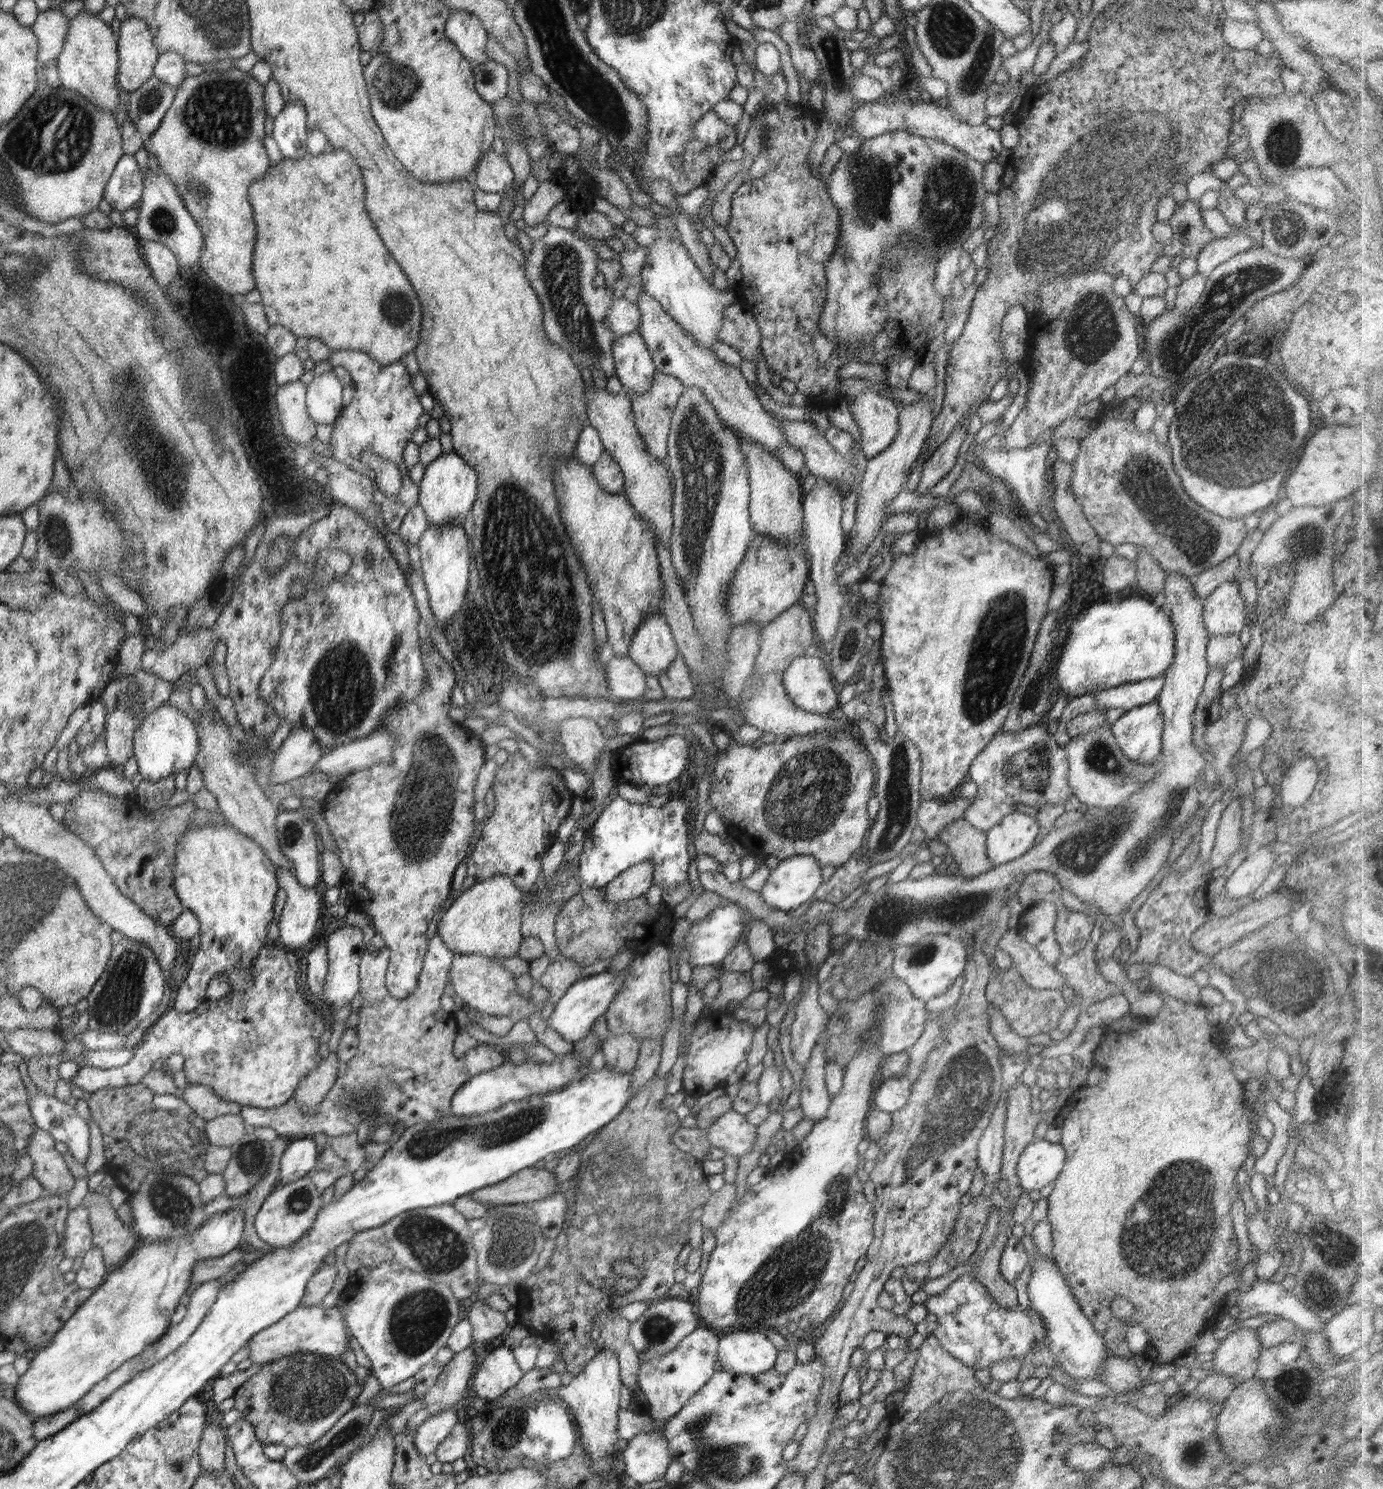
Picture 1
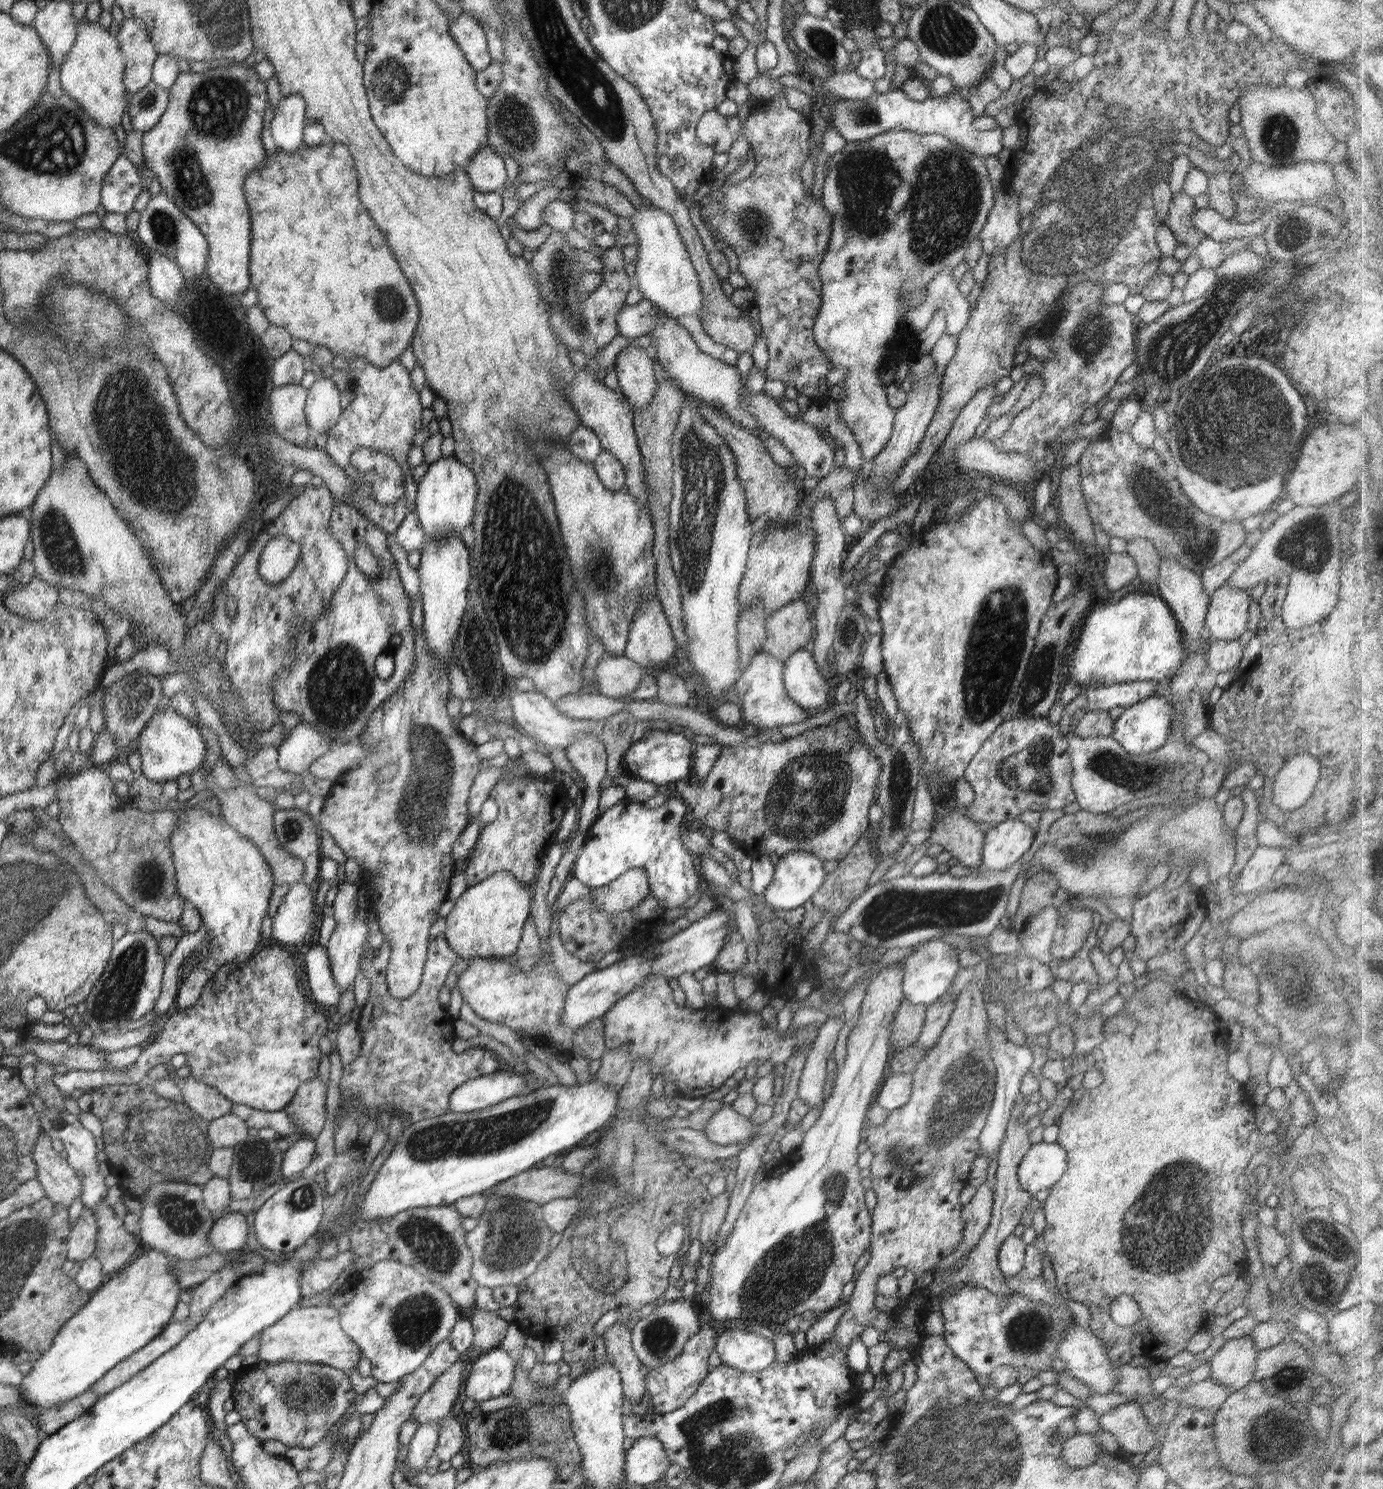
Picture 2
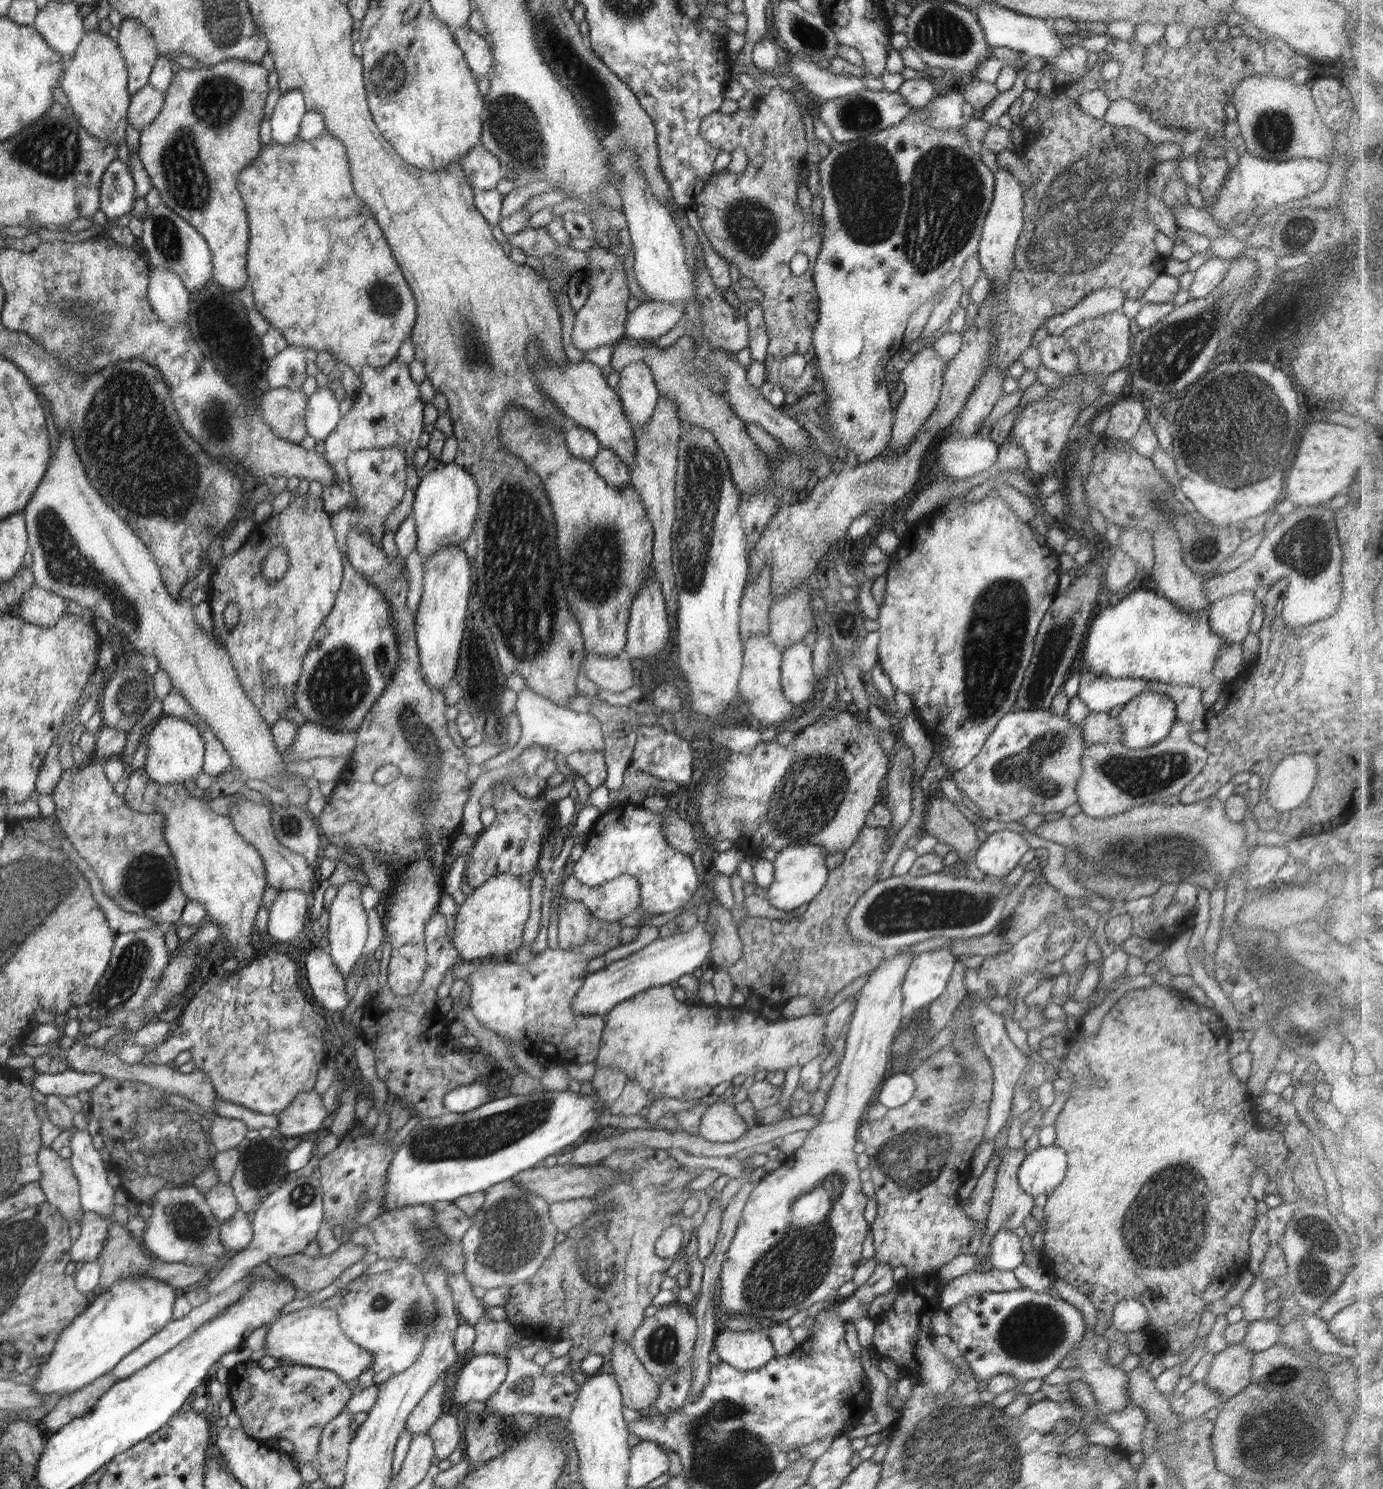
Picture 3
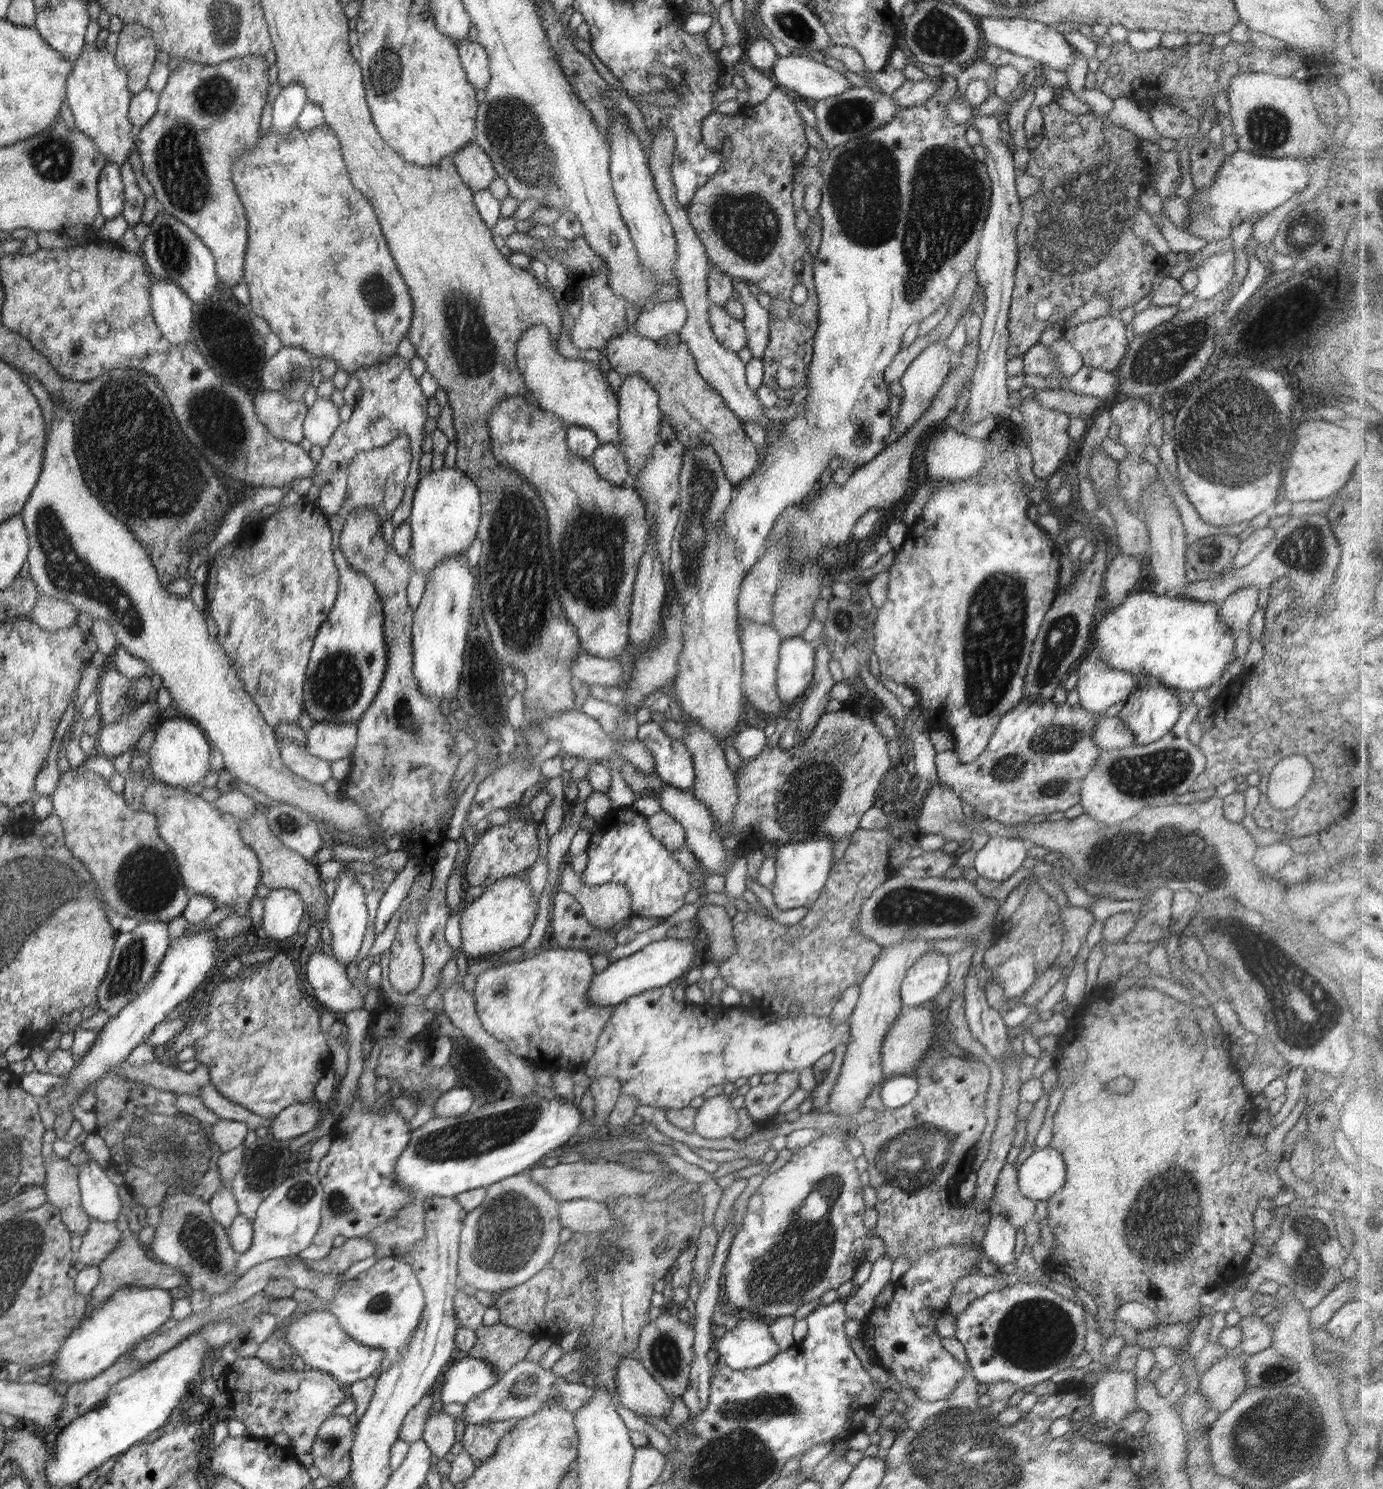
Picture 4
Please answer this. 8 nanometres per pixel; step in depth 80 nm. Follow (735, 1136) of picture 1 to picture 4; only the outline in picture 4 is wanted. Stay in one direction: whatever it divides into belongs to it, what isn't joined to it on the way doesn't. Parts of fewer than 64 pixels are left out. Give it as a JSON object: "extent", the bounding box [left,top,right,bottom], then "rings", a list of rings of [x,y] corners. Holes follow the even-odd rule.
{"extent":[694,1095,740,1139],"rings":[[[724,1095],[706,1099],[694,1118],[694,1133],[704,1139],[734,1138],[740,1126],[731,1098]]]}

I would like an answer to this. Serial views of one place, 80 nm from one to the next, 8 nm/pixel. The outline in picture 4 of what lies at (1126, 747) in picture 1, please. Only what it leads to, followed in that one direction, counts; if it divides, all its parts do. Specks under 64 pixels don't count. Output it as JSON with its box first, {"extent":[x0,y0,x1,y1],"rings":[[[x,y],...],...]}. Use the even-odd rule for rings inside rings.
{"extent":[1119,680,1181,746],"rings":[[[1152,680],[1149,686],[1138,686],[1130,694],[1119,713],[1119,717],[1128,725],[1131,733],[1134,733],[1136,746],[1152,744],[1168,734],[1178,722],[1181,715],[1181,702],[1172,689]]]}

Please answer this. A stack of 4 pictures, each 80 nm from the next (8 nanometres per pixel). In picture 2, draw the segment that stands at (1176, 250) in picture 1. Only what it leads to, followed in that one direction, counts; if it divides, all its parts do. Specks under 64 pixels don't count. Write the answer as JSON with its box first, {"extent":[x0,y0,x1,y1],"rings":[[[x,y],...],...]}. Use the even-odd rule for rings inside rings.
{"extent":[1165,189,1206,250],"rings":[[[1181,189],[1173,194],[1172,204],[1168,208],[1168,218],[1165,220],[1168,228],[1173,232],[1178,246],[1185,244],[1193,250],[1202,239],[1206,238],[1203,232],[1192,226],[1194,210],[1196,210],[1195,200]]]}

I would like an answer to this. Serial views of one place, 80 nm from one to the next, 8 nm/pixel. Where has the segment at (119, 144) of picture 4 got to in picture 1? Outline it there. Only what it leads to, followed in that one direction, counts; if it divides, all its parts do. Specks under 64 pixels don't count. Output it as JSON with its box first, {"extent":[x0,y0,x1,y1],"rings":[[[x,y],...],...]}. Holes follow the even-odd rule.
{"extent":[56,10,120,112],"rings":[[[83,10],[78,16],[69,19],[68,42],[56,60],[61,86],[85,96],[102,112],[114,112],[120,102],[120,88],[116,82],[116,74],[120,70],[120,52],[116,52],[116,42],[118,38],[110,24],[104,24],[98,14]]]}

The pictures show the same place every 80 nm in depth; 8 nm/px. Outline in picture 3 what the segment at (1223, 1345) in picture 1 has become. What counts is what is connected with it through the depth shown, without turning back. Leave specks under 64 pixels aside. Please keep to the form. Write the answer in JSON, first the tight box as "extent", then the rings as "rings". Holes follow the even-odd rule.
{"extent":[1205,1343,1254,1402],"rings":[[[1242,1343],[1229,1344],[1213,1359],[1205,1377],[1208,1388],[1215,1390],[1226,1402],[1251,1384],[1254,1352]]]}

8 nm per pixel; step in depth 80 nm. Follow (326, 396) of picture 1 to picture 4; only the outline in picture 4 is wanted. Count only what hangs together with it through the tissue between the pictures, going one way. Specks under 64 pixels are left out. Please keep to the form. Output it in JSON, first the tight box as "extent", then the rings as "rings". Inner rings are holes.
{"extent":[303,397,341,449],"rings":[[[318,397],[314,405],[308,408],[303,422],[303,435],[312,445],[316,444],[323,449],[341,422],[339,408],[330,399]]]}

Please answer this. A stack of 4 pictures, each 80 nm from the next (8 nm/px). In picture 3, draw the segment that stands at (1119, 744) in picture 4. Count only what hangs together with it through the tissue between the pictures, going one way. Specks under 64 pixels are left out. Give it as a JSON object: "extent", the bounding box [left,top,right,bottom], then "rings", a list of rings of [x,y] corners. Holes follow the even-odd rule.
{"extent":[1083,712,1123,745],"rings":[[[1109,712],[1090,713],[1083,720],[1083,739],[1088,745],[1120,743],[1123,740],[1121,724]]]}

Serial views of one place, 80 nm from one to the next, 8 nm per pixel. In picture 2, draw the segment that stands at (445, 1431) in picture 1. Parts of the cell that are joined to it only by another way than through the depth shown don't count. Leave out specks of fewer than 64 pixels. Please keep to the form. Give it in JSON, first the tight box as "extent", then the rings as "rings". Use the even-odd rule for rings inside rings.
{"extent":[407,1422,439,1472],"rings":[[[439,1422],[420,1425],[409,1442],[407,1452],[407,1470],[421,1472],[426,1467],[428,1458],[435,1454]]]}

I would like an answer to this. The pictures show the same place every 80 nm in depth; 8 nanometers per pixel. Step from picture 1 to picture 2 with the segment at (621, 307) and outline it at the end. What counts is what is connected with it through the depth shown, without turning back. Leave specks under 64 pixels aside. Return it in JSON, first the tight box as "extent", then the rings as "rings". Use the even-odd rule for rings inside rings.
{"extent":[617,299,661,338],"rings":[[[646,299],[635,305],[623,306],[617,316],[619,334],[628,338],[648,336],[661,322],[657,310],[655,303]]]}

